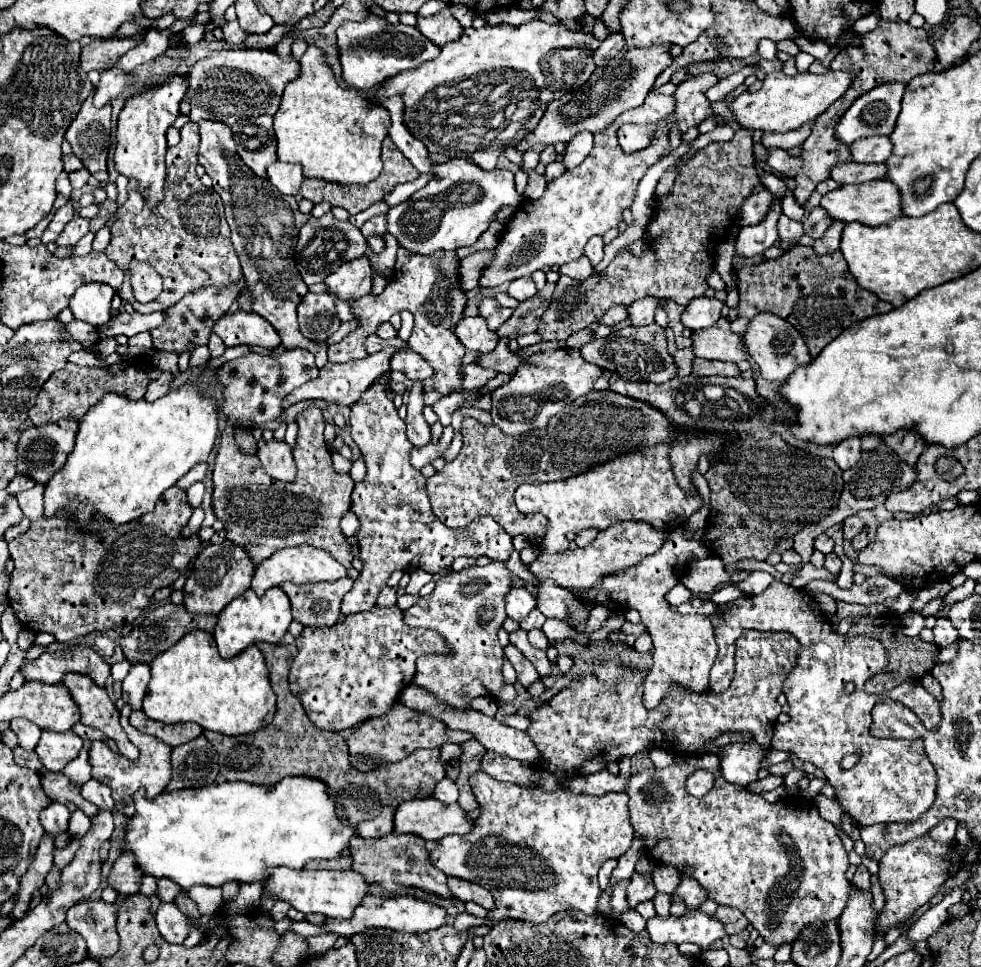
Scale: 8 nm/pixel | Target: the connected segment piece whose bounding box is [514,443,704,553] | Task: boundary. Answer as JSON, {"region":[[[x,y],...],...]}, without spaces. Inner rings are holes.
{"region":[[[654,445],[654,447],[642,447],[640,451],[632,451],[628,455],[618,455],[616,459],[610,459],[608,463],[602,463],[600,467],[580,473],[570,479],[562,479],[556,483],[540,483],[540,485],[520,485],[518,491],[514,493],[514,503],[520,513],[542,513],[548,517],[548,531],[542,539],[540,549],[544,553],[562,553],[568,549],[568,533],[578,533],[582,529],[598,529],[604,531],[612,523],[618,521],[644,521],[656,529],[672,531],[680,529],[686,525],[688,517],[696,513],[704,501],[702,497],[688,495],[686,491],[680,489],[674,473],[672,473],[672,463],[670,463],[670,445]]]}

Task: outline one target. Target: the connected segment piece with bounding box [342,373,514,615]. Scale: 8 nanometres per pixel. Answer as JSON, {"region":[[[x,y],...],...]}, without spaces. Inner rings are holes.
{"region":[[[384,373],[384,377],[376,379],[376,383],[372,383],[372,387],[368,387],[368,391],[364,391],[364,395],[360,395],[360,399],[352,405],[352,413],[348,419],[350,435],[366,461],[366,479],[362,483],[356,483],[356,487],[352,491],[352,511],[360,519],[356,539],[358,539],[358,547],[360,547],[362,571],[360,571],[360,577],[354,581],[352,591],[348,591],[348,595],[344,595],[344,599],[342,599],[342,615],[360,613],[360,611],[368,611],[370,607],[374,607],[376,597],[378,597],[380,589],[386,587],[388,577],[396,569],[406,569],[406,565],[410,565],[410,563],[420,561],[420,567],[424,571],[440,573],[440,571],[448,569],[454,563],[454,559],[458,559],[458,557],[478,559],[478,557],[486,555],[492,561],[508,561],[508,557],[514,551],[512,537],[506,535],[506,531],[492,517],[478,517],[464,529],[450,529],[444,523],[440,523],[440,519],[436,519],[436,515],[432,513],[428,495],[426,495],[426,477],[408,463],[408,453],[412,449],[412,443],[406,437],[404,421],[398,417],[392,401],[384,393],[384,389],[388,387],[388,381],[390,381],[390,373]]]}

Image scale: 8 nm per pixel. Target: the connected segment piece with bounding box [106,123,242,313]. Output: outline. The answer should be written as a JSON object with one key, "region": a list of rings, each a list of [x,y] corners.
{"region":[[[186,123],[180,129],[180,143],[167,149],[165,163],[167,167],[168,201],[162,201],[156,209],[144,205],[142,195],[136,191],[136,185],[128,183],[128,201],[118,207],[116,219],[110,227],[112,239],[106,247],[106,255],[116,261],[120,267],[128,267],[132,259],[150,263],[164,279],[162,295],[154,303],[138,303],[132,295],[130,281],[124,281],[116,291],[122,301],[130,303],[138,313],[166,311],[178,303],[186,293],[192,293],[200,287],[228,287],[240,281],[242,269],[238,255],[230,241],[230,229],[224,217],[224,205],[220,195],[200,183],[196,175],[196,155],[198,155],[198,127]]]}

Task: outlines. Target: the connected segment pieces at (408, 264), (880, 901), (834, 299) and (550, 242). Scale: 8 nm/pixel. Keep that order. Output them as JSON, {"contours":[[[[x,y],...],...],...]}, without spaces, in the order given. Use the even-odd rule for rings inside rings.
{"contours":[[[[400,247],[398,249],[398,261],[394,265],[394,281],[388,283],[386,289],[380,295],[376,295],[376,297],[374,295],[366,295],[364,299],[354,299],[350,303],[350,309],[352,309],[354,319],[358,321],[358,327],[352,333],[348,333],[340,343],[328,347],[330,361],[332,363],[348,363],[350,359],[366,357],[364,339],[368,335],[376,333],[378,325],[382,325],[384,321],[390,321],[390,317],[394,313],[402,313],[402,309],[410,311],[414,315],[414,329],[412,329],[412,335],[410,335],[410,349],[416,351],[418,355],[422,355],[430,363],[430,367],[434,369],[434,375],[422,381],[424,405],[432,407],[440,397],[450,395],[452,391],[456,391],[460,387],[460,361],[462,361],[466,349],[464,349],[464,345],[460,345],[460,341],[452,333],[452,327],[462,319],[462,311],[466,307],[466,297],[464,297],[464,291],[458,285],[460,285],[460,281],[458,281],[458,257],[456,257],[456,253],[452,253],[452,251],[436,251],[434,255],[424,257],[424,255],[408,253],[406,249]]],[[[871,875],[870,881],[871,881],[870,892],[873,897],[872,907],[877,912],[880,912],[884,907],[885,897],[884,897],[882,888],[880,887],[880,884],[879,884],[878,876]]],[[[796,245],[778,259],[762,261],[758,265],[738,265],[734,267],[734,275],[740,291],[738,315],[752,319],[760,311],[770,311],[786,319],[802,333],[812,357],[816,357],[850,325],[894,309],[886,301],[880,301],[874,293],[856,285],[840,251],[816,255],[812,247]]],[[[650,93],[648,99],[632,109],[624,111],[610,123],[602,133],[594,133],[594,147],[588,157],[574,169],[564,171],[558,179],[548,181],[546,191],[536,201],[526,201],[512,215],[506,225],[498,245],[494,247],[494,257],[488,267],[480,273],[480,289],[498,287],[506,281],[514,281],[516,277],[532,275],[538,269],[564,265],[578,257],[582,257],[584,245],[594,235],[604,235],[608,229],[618,227],[622,223],[622,211],[630,209],[636,197],[636,187],[650,165],[658,161],[658,157],[668,149],[668,133],[666,133],[666,117],[674,111],[674,99]],[[622,123],[654,123],[658,127],[652,137],[652,145],[636,151],[632,155],[624,155],[616,141],[616,131]]]]}

